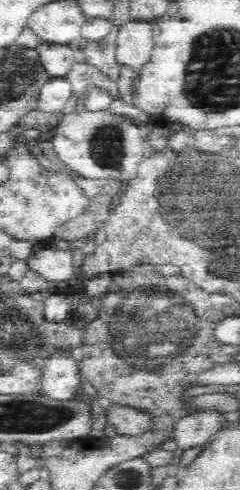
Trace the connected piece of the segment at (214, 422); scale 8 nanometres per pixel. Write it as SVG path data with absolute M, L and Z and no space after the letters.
M197 411L183 416L173 424L174 442L182 450L207 444L218 432L224 417L218 411Z

